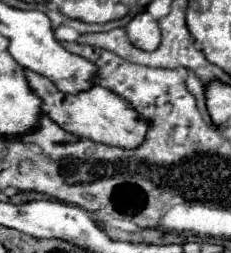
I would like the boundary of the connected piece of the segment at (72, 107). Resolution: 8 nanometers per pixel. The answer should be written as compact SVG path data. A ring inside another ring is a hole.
M26 71L26 77L30 81L30 87L44 101L42 111L50 119L54 119L62 129L66 129L78 137L88 137L96 143L122 147L122 149L136 149L144 143L150 123L146 119L140 119L138 111L130 103L126 103L120 95L104 89L102 85L96 85L94 89L90 89L90 93L66 95L66 93L58 91L52 81L46 81L46 77L38 77L38 73Z

